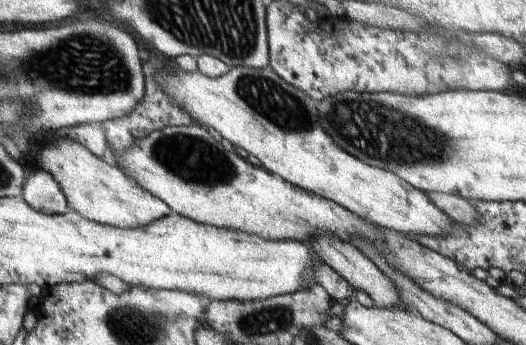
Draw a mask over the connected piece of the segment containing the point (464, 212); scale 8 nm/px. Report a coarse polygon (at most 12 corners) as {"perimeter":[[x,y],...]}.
{"perimeter":[[425,193],[455,223],[475,225],[482,218],[463,197]]}

